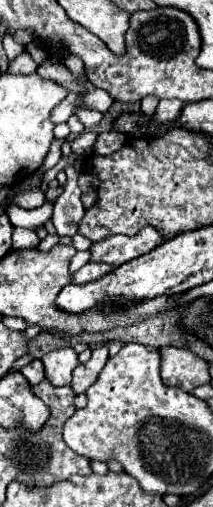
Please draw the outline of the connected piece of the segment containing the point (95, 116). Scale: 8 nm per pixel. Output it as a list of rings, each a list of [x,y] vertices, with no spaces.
[[[80,94],[80,98],[78,98],[78,104],[76,104],[76,108],[74,108],[74,114],[80,118],[80,122],[84,124],[84,128],[86,130],[92,130],[100,120],[102,120],[102,114],[98,112],[98,110],[90,110],[90,108],[84,108],[82,106],[82,94]]]

